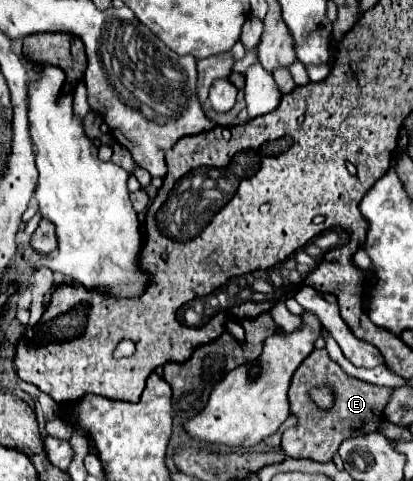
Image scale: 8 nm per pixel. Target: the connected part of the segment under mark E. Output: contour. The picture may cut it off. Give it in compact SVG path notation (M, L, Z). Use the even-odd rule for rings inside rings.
M325 348L313 350L313 354L309 354L301 362L301 366L297 368L291 380L289 404L291 404L291 412L299 418L299 422L295 428L283 432L281 448L291 458L311 458L317 462L329 462L333 454L339 450L339 444L343 444L343 440L379 430L385 418L383 408L387 406L393 392L395 388L377 386L377 384L369 384L353 376L347 376L341 370L341 366L329 358ZM311 388L331 388L335 396L335 404L329 410L323 410L317 404L313 404L309 396Z

